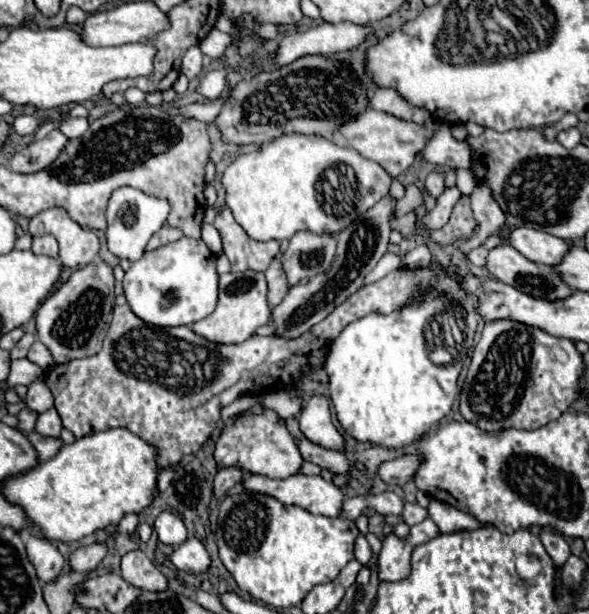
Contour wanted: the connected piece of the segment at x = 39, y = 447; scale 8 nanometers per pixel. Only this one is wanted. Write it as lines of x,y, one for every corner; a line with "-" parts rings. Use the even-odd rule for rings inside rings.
30,432
30,434
26,434
26,436
28,436
28,440
32,442
32,446
36,448
40,462
46,462
46,460
54,458
54,454
58,454
58,450
60,450
62,444
64,444
60,438
40,436
38,432

